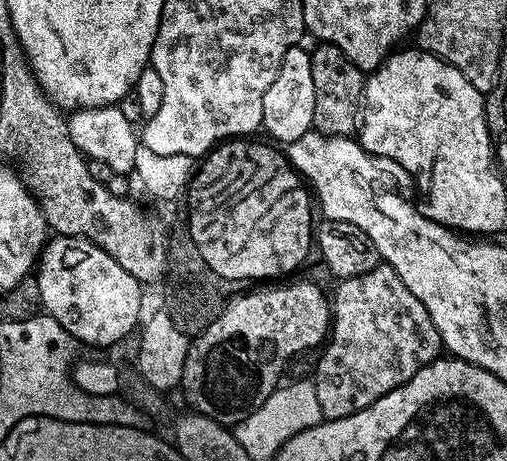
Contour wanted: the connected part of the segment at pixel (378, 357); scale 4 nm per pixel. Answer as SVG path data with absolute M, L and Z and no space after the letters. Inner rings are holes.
M379 263L378 267L368 270L368 274L348 278L337 286L339 288L335 290L334 296L332 292L332 335L325 347L321 349L323 352L322 357L318 360L318 369L315 370L314 376L312 375L314 389L320 398L320 410L323 417L328 420L339 420L372 406L380 397L387 396L392 390L399 388L401 384L407 384L423 366L439 359L440 353L443 351L442 339L428 314L428 310L424 310L424 302L420 302L420 298L416 298L416 294L412 294L412 290L408 290L408 286L404 286L404 282L400 282L400 274L396 274L396 270L390 268L386 263Z

